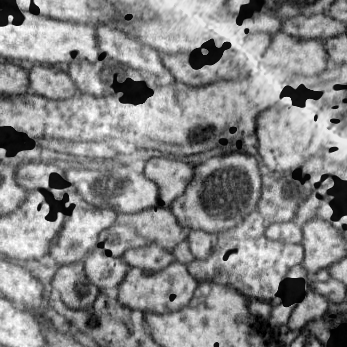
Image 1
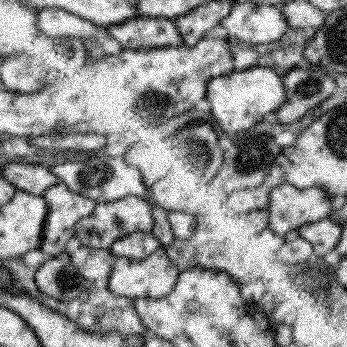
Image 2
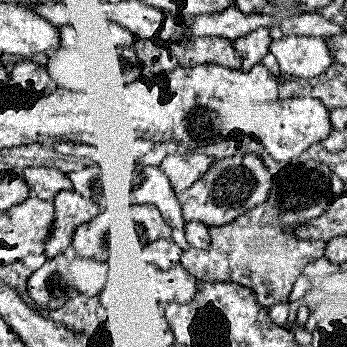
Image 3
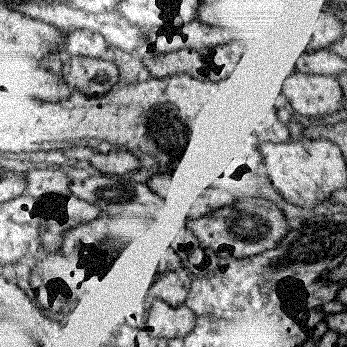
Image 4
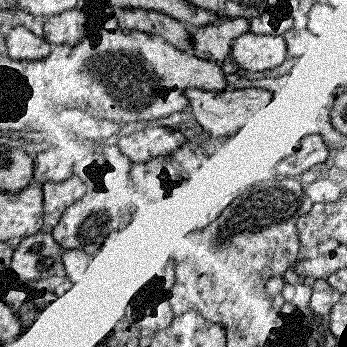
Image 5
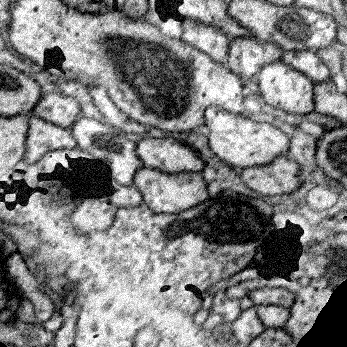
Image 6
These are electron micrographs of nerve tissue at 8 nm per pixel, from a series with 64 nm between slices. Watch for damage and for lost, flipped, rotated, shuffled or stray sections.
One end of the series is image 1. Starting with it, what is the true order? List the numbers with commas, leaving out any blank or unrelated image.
1, 2, 3, 4, 5, 6

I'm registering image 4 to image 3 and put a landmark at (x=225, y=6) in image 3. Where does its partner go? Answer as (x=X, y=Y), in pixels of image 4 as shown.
(x=200, y=21)

